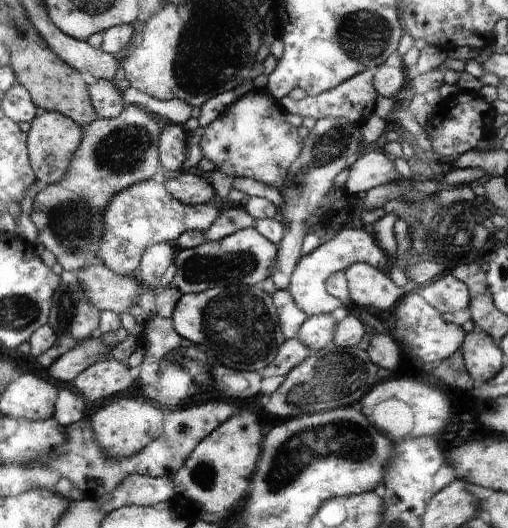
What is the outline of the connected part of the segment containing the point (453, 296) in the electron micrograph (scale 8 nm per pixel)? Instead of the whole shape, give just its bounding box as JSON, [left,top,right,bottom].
[418,273,469,313]

